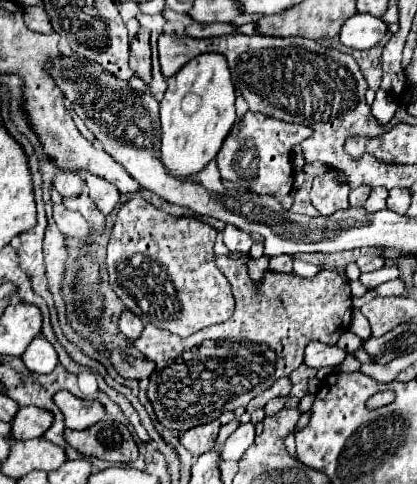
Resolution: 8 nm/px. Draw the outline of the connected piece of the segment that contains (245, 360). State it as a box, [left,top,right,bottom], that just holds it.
[131,257,353,431]

